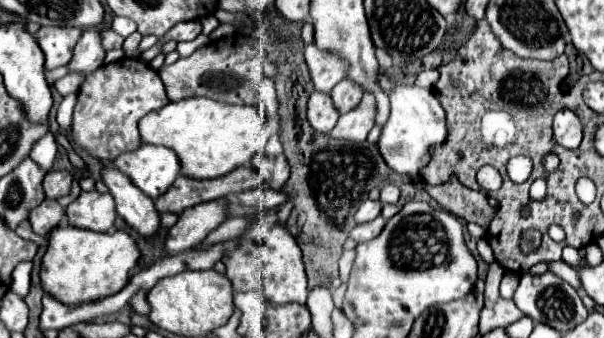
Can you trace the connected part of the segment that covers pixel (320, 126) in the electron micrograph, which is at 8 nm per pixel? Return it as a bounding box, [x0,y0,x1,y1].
[308,92,338,134]

